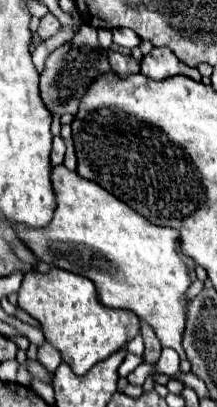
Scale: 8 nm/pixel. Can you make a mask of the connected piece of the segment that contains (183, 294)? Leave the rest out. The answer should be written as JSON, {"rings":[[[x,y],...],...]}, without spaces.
{"rings":[[[63,164],[53,168],[53,172],[51,172],[51,182],[53,182],[53,188],[55,188],[55,194],[57,194],[57,208],[55,208],[55,216],[53,216],[51,224],[49,224],[47,228],[39,228],[39,230],[25,230],[23,226],[19,226],[19,230],[17,230],[19,238],[27,244],[27,248],[31,248],[31,250],[35,252],[35,256],[37,256],[39,260],[43,260],[43,262],[47,262],[47,264],[51,264],[51,266],[59,266],[59,268],[63,268],[63,270],[69,270],[69,272],[87,276],[87,278],[95,284],[97,294],[99,294],[99,300],[101,300],[105,306],[109,306],[109,308],[127,308],[127,310],[133,310],[141,320],[145,320],[145,322],[155,330],[155,334],[157,334],[161,346],[167,346],[167,348],[177,350],[180,359],[186,359],[182,340],[183,330],[185,330],[185,316],[187,316],[185,312],[187,312],[187,304],[189,304],[189,300],[187,300],[187,288],[191,286],[191,276],[189,276],[189,270],[187,270],[185,262],[181,260],[181,256],[179,256],[179,252],[177,252],[177,246],[179,246],[179,232],[170,227],[151,224],[151,222],[145,220],[141,214],[135,214],[135,210],[131,210],[127,204],[119,202],[113,194],[107,194],[99,184],[81,178],[77,172],[67,170]]]}

